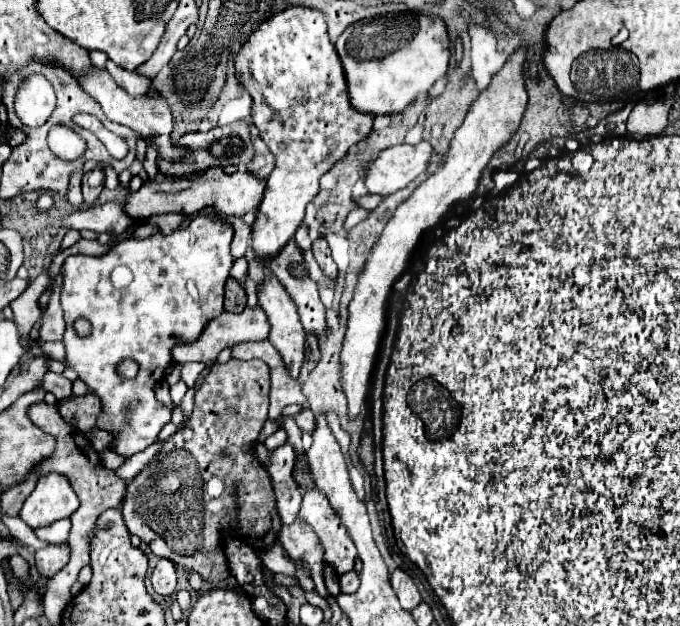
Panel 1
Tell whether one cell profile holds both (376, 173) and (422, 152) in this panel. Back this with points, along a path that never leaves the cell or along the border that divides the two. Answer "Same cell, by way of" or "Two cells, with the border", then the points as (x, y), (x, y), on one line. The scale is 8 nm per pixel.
Same cell, by way of (381, 179)

